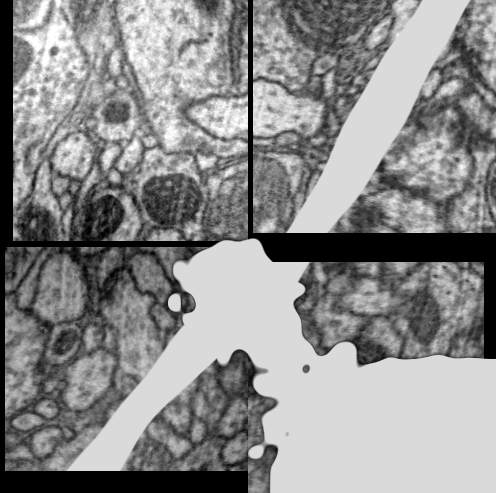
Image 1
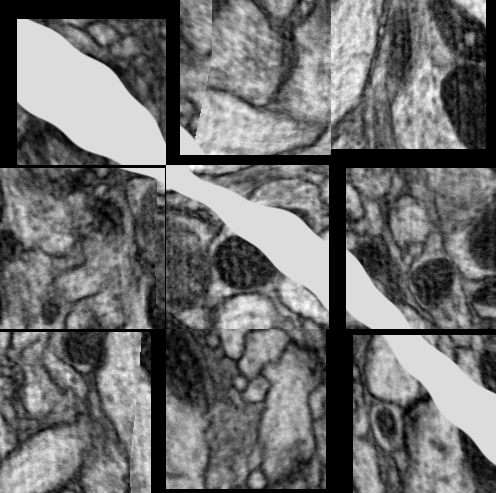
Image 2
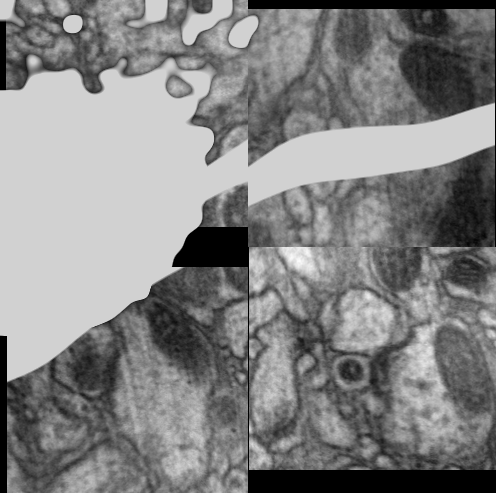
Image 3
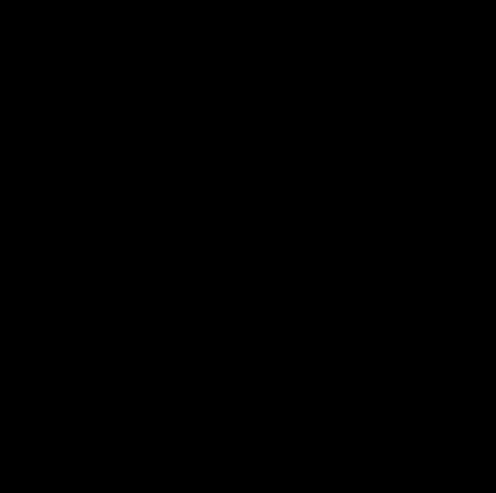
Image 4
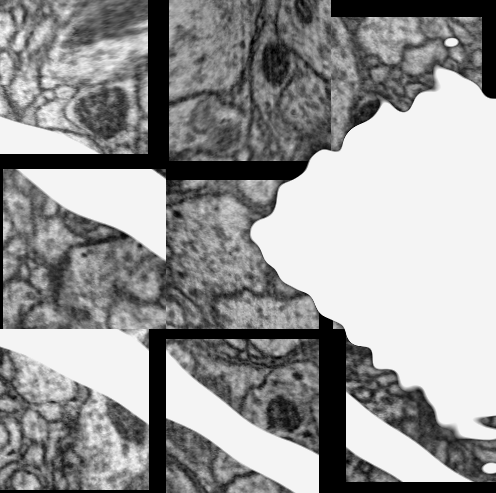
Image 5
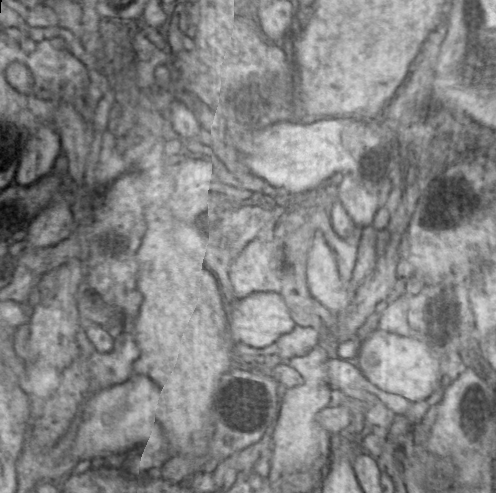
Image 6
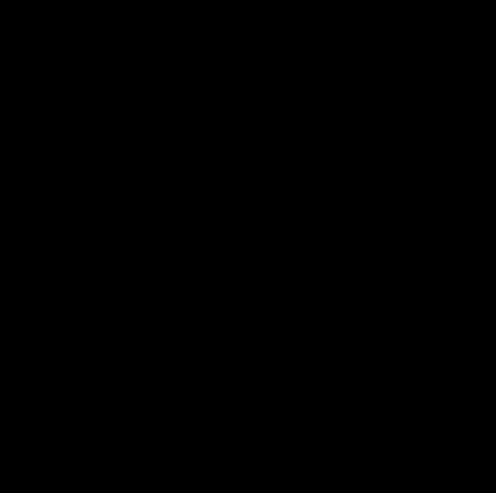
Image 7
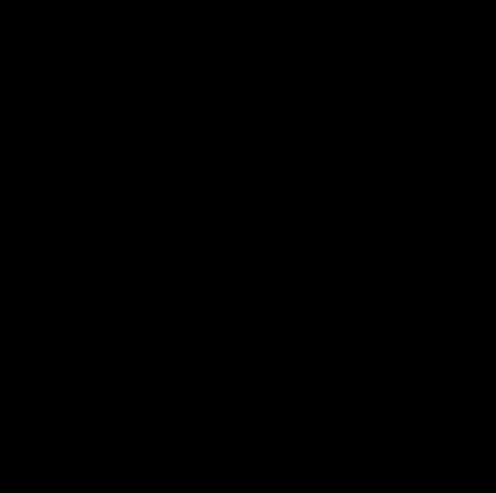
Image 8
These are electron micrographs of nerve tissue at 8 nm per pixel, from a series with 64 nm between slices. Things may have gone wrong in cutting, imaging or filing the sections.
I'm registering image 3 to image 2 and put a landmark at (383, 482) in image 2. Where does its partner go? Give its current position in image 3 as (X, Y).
(346, 426)

